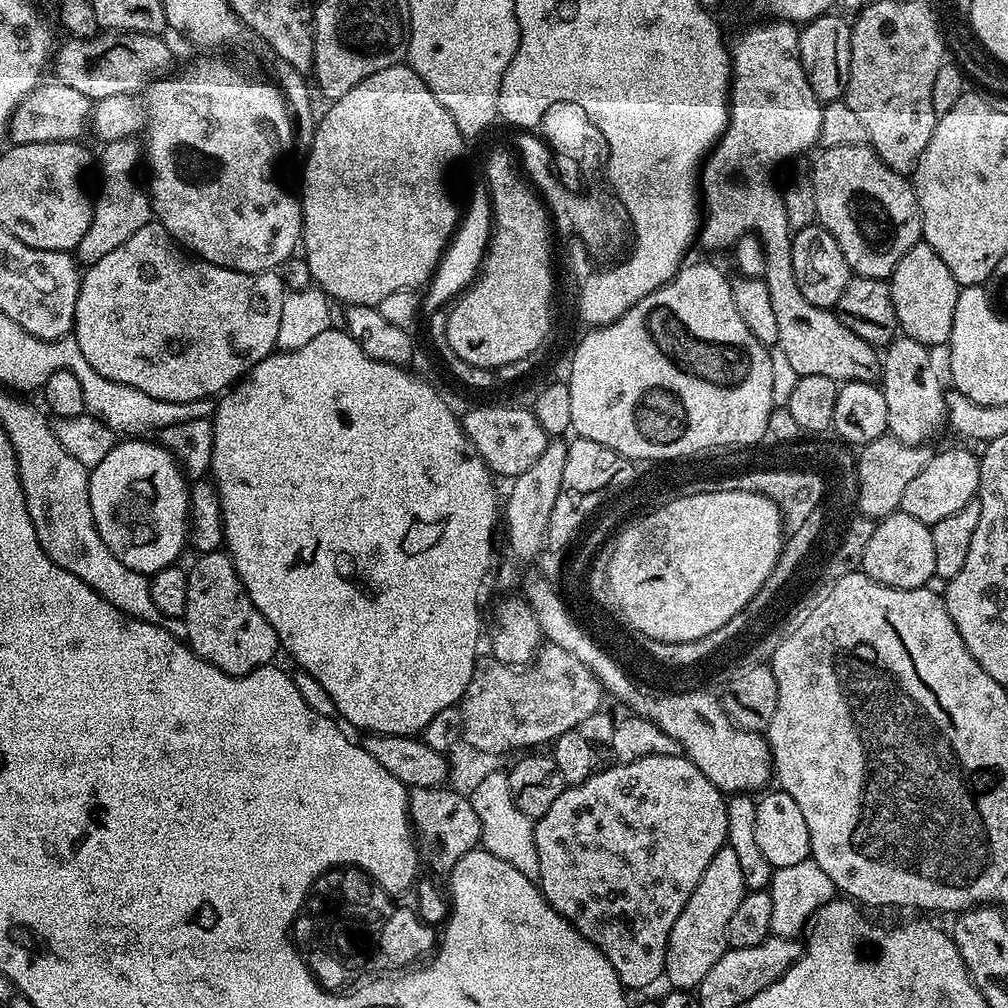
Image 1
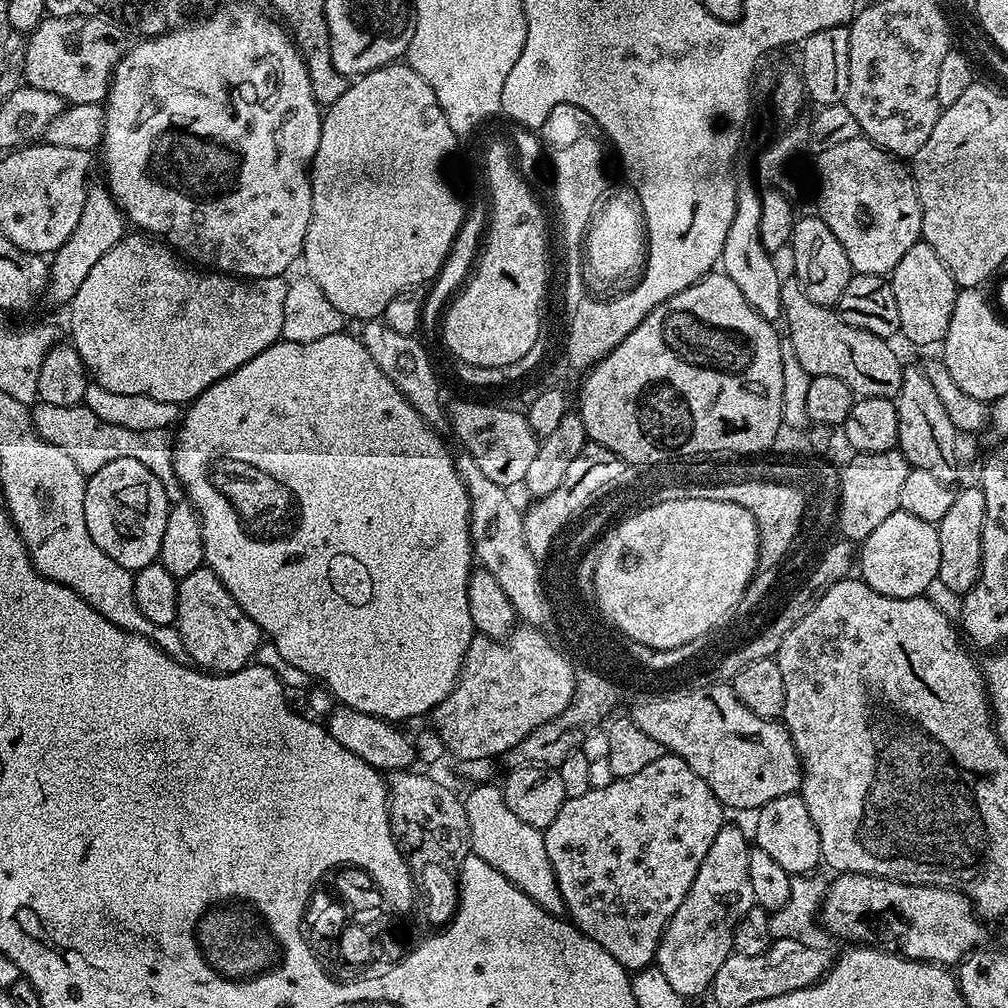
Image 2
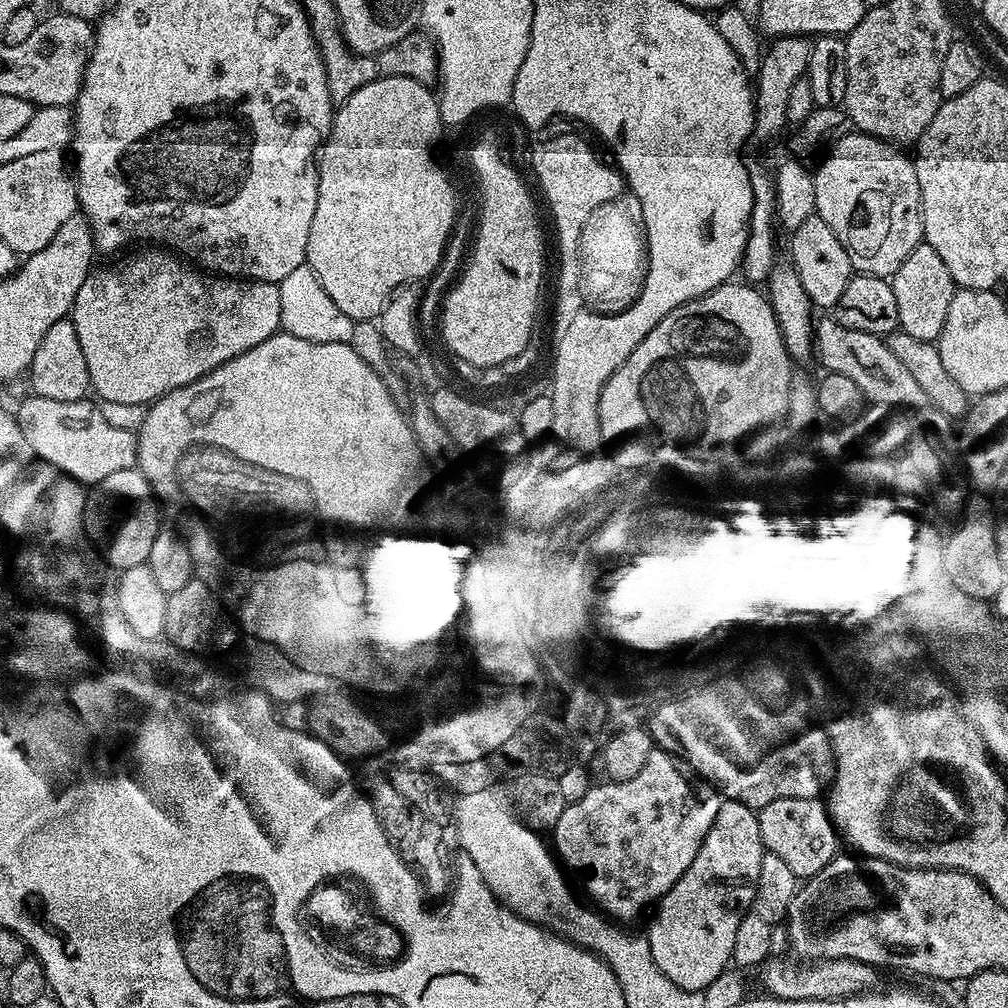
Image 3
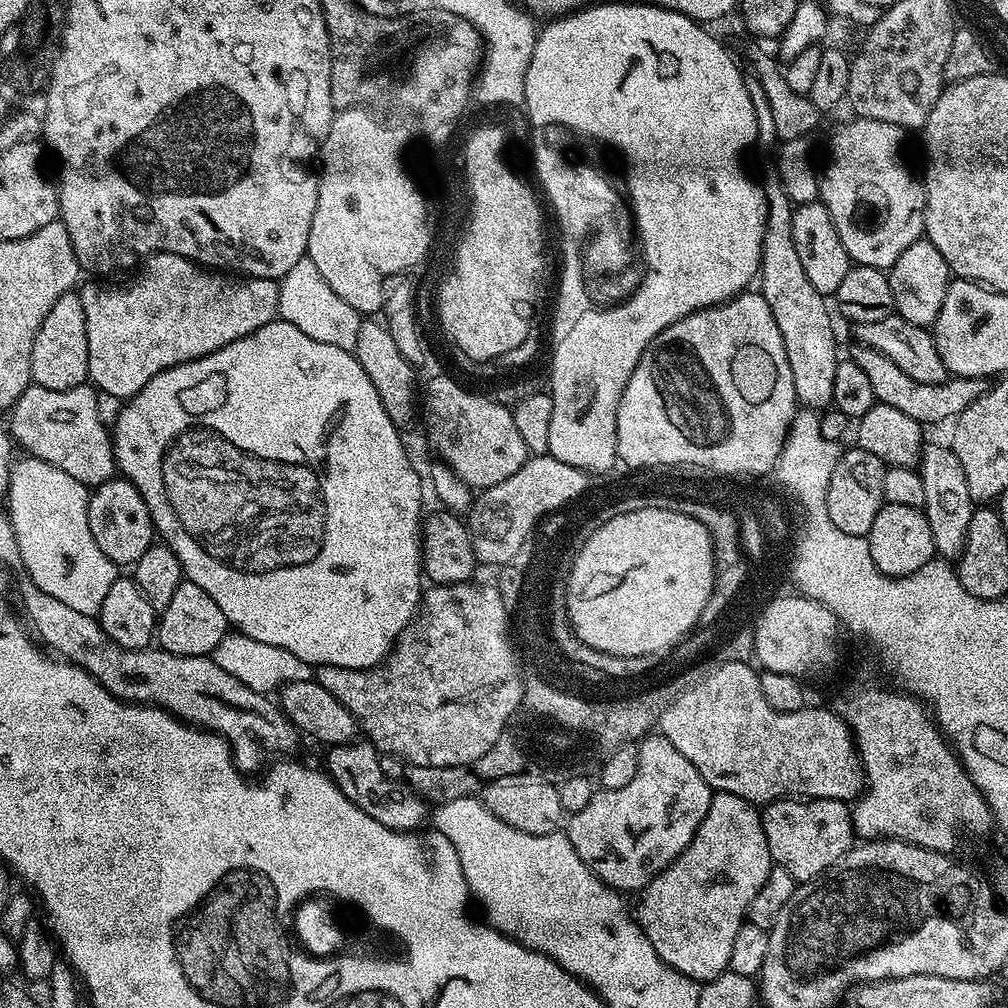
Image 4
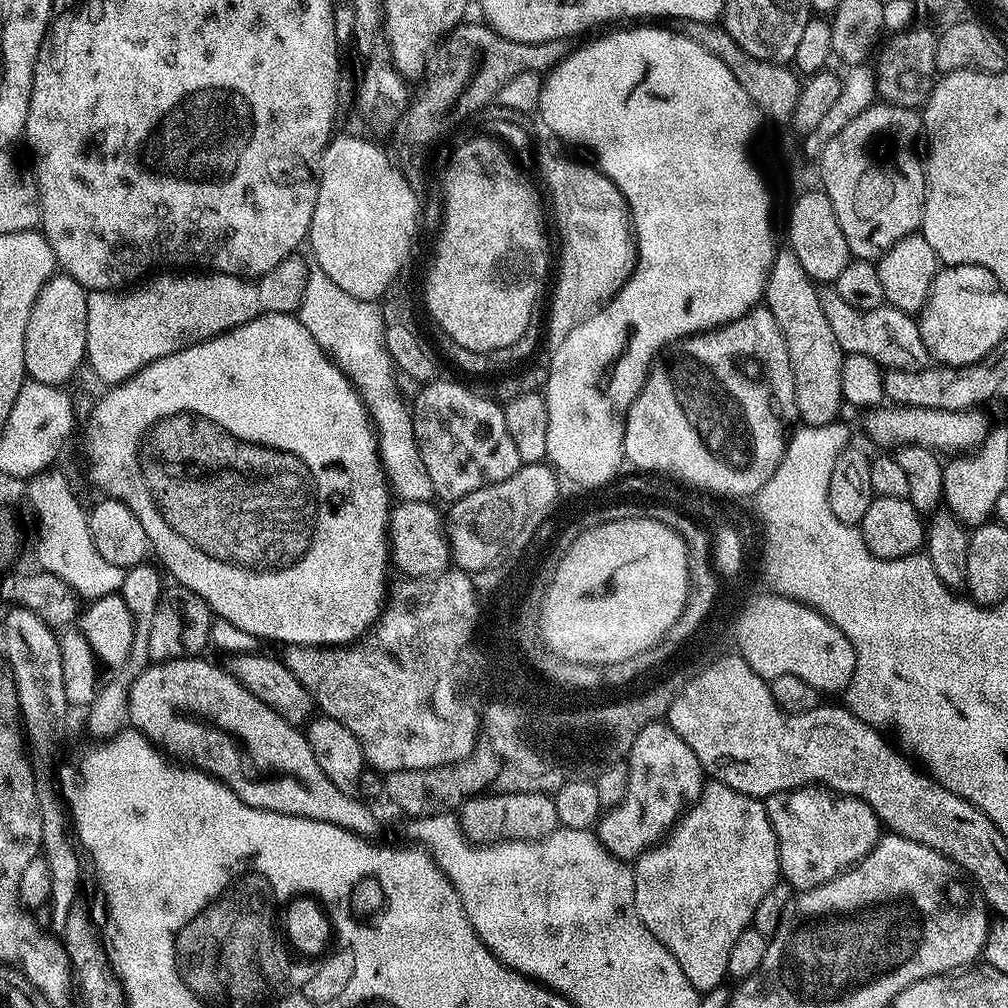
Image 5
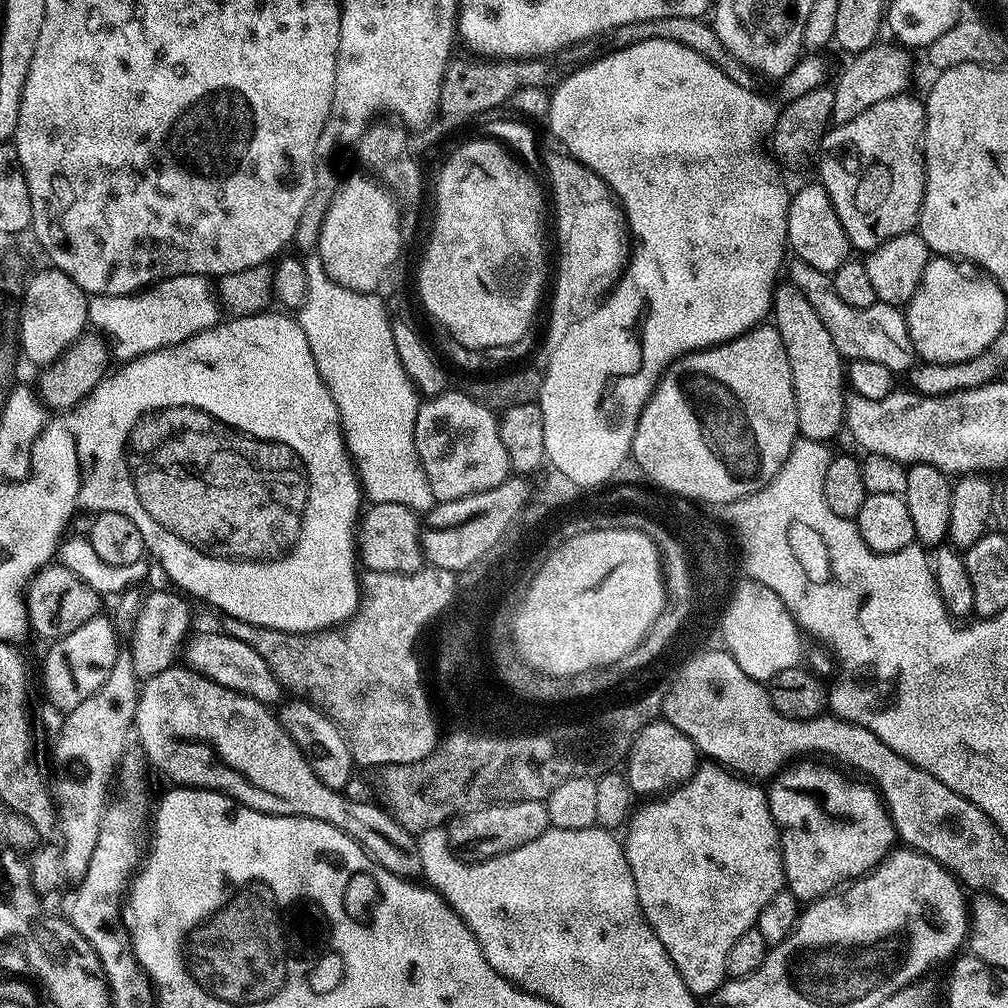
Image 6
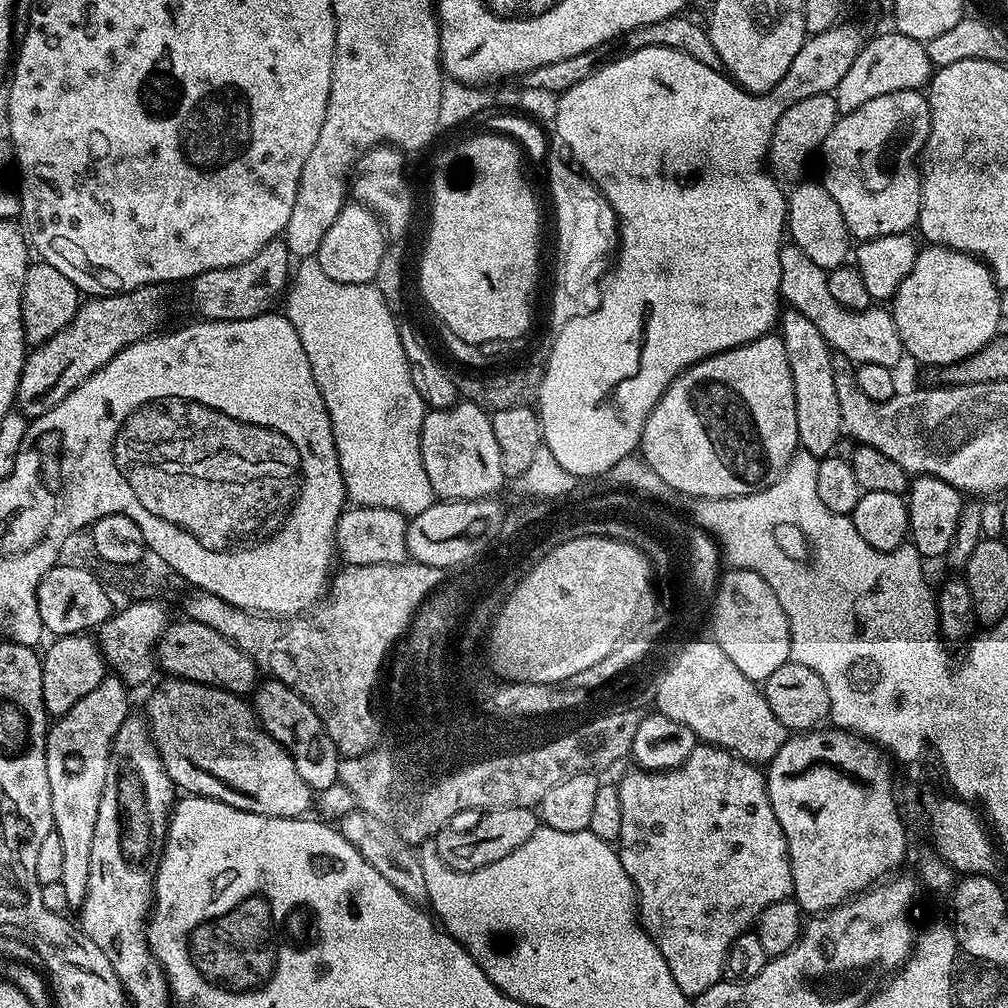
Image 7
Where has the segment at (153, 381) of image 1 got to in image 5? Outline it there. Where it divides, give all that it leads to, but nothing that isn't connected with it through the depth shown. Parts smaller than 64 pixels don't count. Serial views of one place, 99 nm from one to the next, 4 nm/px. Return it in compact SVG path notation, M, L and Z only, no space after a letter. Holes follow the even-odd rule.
M300 254L286 257L274 270L255 278L227 276L211 270L188 270L185 276L175 276L175 271L153 275L153 280L145 279L127 290L88 293L88 317L86 318L86 364L104 383L115 386L129 380L136 372L141 372L150 362L166 358L183 348L200 344L215 336L221 336L231 328L242 326L259 316L271 312L295 313L300 307L304 293L304 283L308 277L308 263Z

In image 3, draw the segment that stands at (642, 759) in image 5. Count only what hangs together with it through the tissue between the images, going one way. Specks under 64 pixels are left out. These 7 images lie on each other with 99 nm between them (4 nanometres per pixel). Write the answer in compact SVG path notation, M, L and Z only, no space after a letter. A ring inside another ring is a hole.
M653 750L650 758L646 758L646 766L642 766L630 782L603 783L593 783L578 802L565 804L562 818L558 818L556 827L551 829L551 843L555 855L569 869L572 867L584 875L587 899L609 920L628 922L624 920L636 920L644 908L651 909L672 889L678 878L686 874L690 862L694 862L694 854L698 854L706 834L710 834L710 826L714 826L722 797L679 756L663 750Z

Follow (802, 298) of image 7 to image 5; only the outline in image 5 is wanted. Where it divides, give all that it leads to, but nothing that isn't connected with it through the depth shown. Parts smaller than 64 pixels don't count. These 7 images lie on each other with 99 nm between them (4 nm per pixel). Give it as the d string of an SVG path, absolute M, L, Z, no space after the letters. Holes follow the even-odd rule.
M828 286L821 291L822 314L826 314L826 322L830 322L830 330L834 338L838 338L838 346L846 354L866 354L866 358L874 358L881 369L897 368L917 372L929 367L930 357L926 350L926 342L922 342L920 325L909 313L891 306L874 310L858 310L838 298L835 287Z

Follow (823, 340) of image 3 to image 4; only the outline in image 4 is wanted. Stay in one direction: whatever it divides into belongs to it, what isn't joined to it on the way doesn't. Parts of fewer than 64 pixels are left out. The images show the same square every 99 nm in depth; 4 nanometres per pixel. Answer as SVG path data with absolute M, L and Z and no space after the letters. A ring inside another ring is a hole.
M856 344L853 349L850 359L861 368L866 378L870 378L870 387L873 388L877 401L886 406L894 406L894 410L902 410L902 414L914 418L921 426L940 424L943 420L955 421L982 391L982 380L978 376L952 376L940 384L920 384L910 378L910 374L898 370L898 366L894 366L886 354L878 354L878 350L867 348L865 344Z

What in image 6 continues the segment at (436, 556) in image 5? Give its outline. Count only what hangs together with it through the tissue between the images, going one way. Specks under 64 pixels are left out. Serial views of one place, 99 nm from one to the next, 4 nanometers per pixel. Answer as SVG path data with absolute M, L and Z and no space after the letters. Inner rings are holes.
M398 502L372 504L369 509L358 524L358 558L363 567L370 572L388 571L402 575L425 567L422 520L416 511Z

